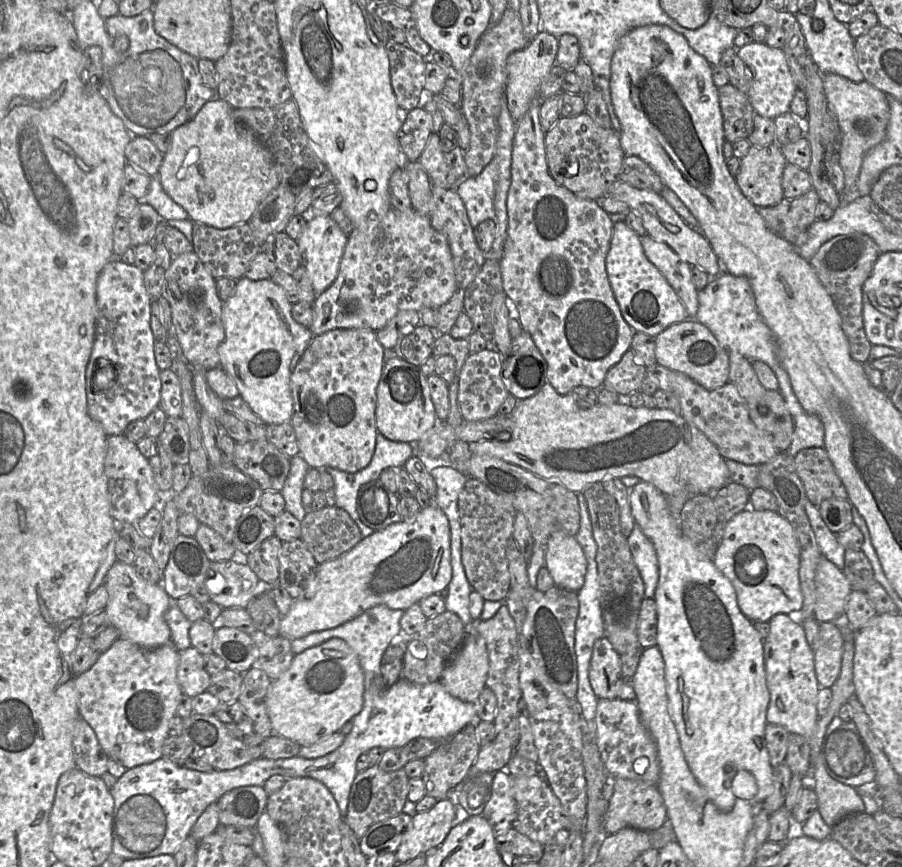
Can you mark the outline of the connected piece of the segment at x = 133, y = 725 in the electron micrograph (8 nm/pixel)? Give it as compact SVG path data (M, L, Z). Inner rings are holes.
M122 637L117 638L96 662L76 677L80 716L95 731L99 744L108 758L121 763L128 769L148 764L163 757L162 748L168 737L171 720L176 715L183 694L177 680L179 652L173 643L146 649Z

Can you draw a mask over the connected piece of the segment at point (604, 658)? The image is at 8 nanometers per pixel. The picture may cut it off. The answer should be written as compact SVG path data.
M602 636L593 645L589 681L598 699L615 699L623 683L620 656Z

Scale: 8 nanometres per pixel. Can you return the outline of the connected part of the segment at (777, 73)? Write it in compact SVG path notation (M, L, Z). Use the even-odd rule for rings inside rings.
M752 42L737 49L738 57L751 73L751 84L747 92L754 111L766 118L789 112L790 104L798 87L791 75L783 49L772 48L766 43Z

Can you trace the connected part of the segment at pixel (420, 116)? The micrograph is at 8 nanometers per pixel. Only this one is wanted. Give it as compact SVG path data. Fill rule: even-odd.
M421 105L403 116L398 143L408 161L417 161L432 133L432 116Z

